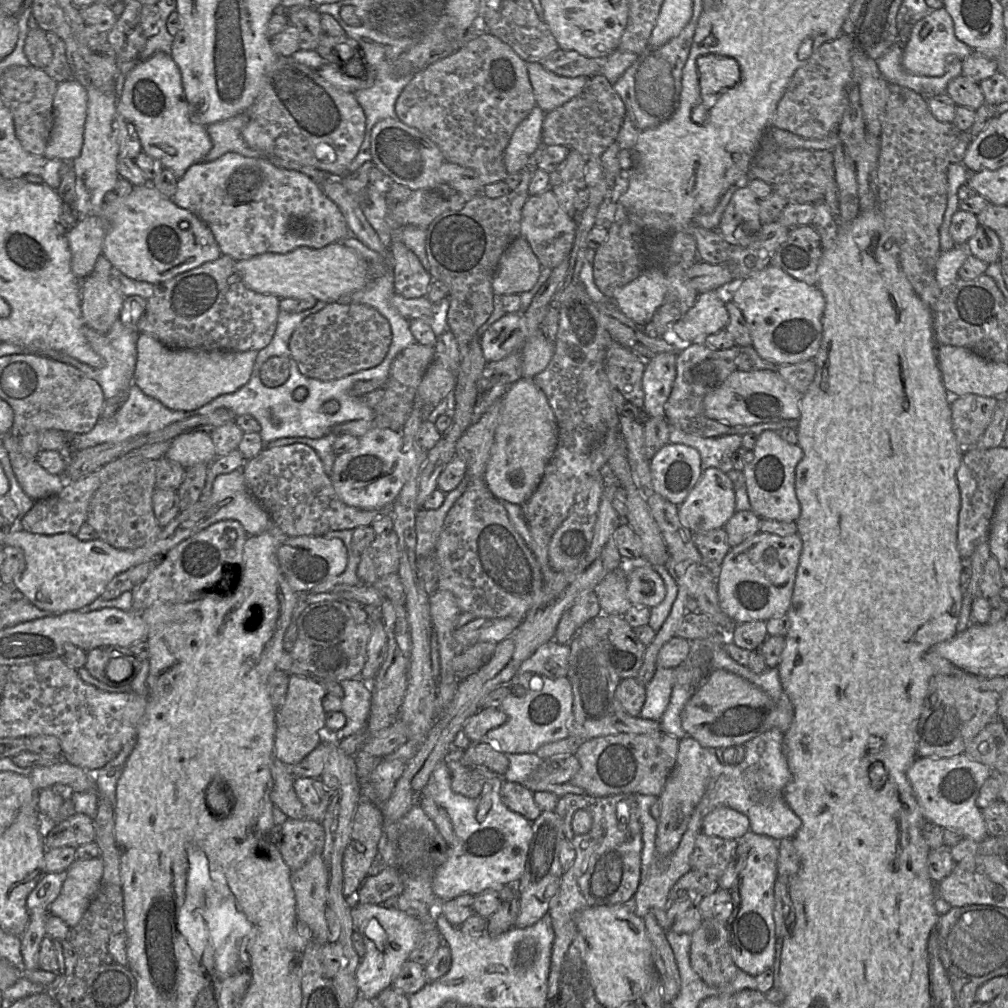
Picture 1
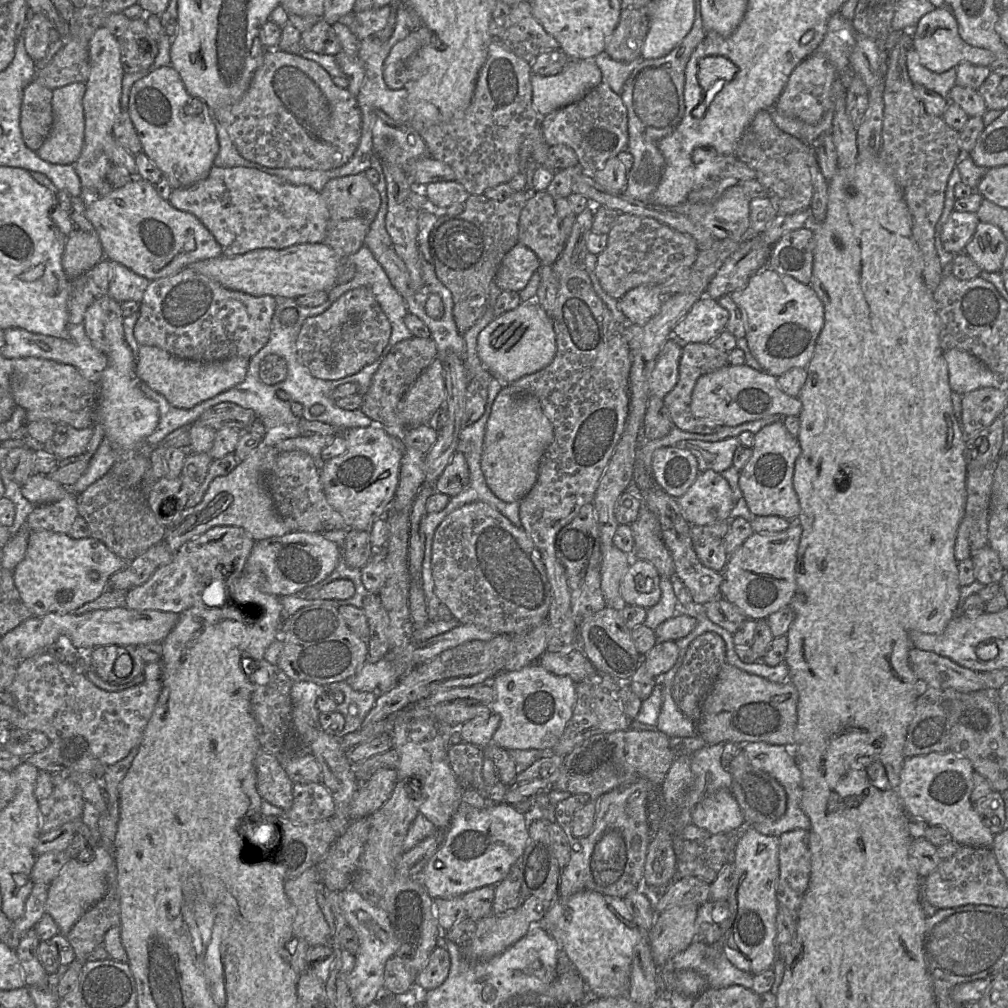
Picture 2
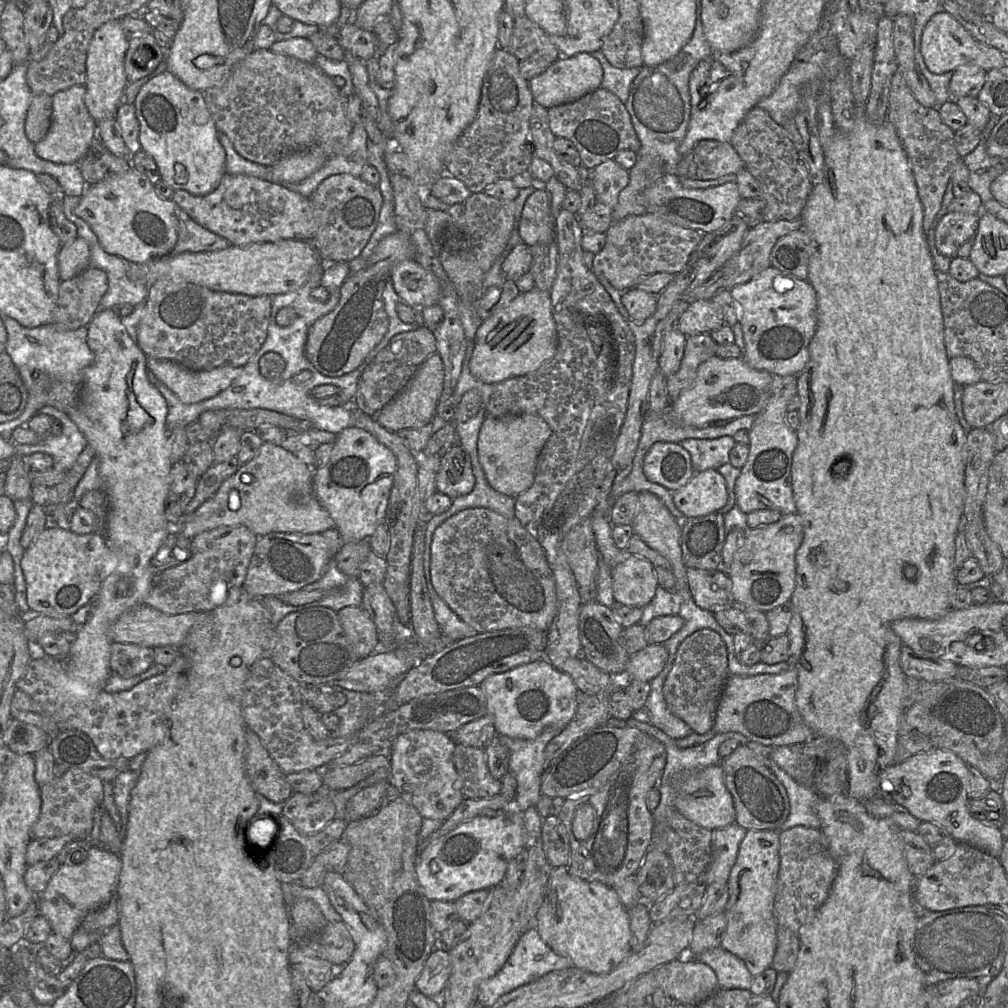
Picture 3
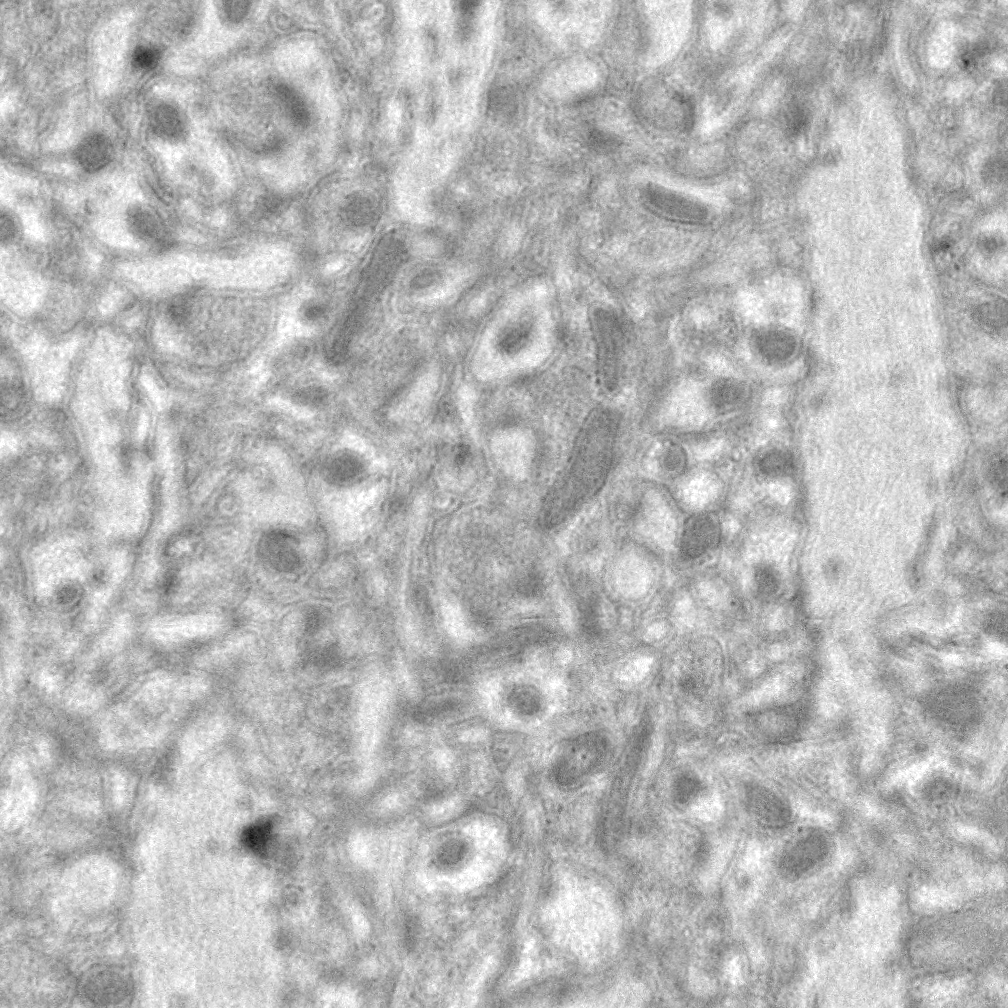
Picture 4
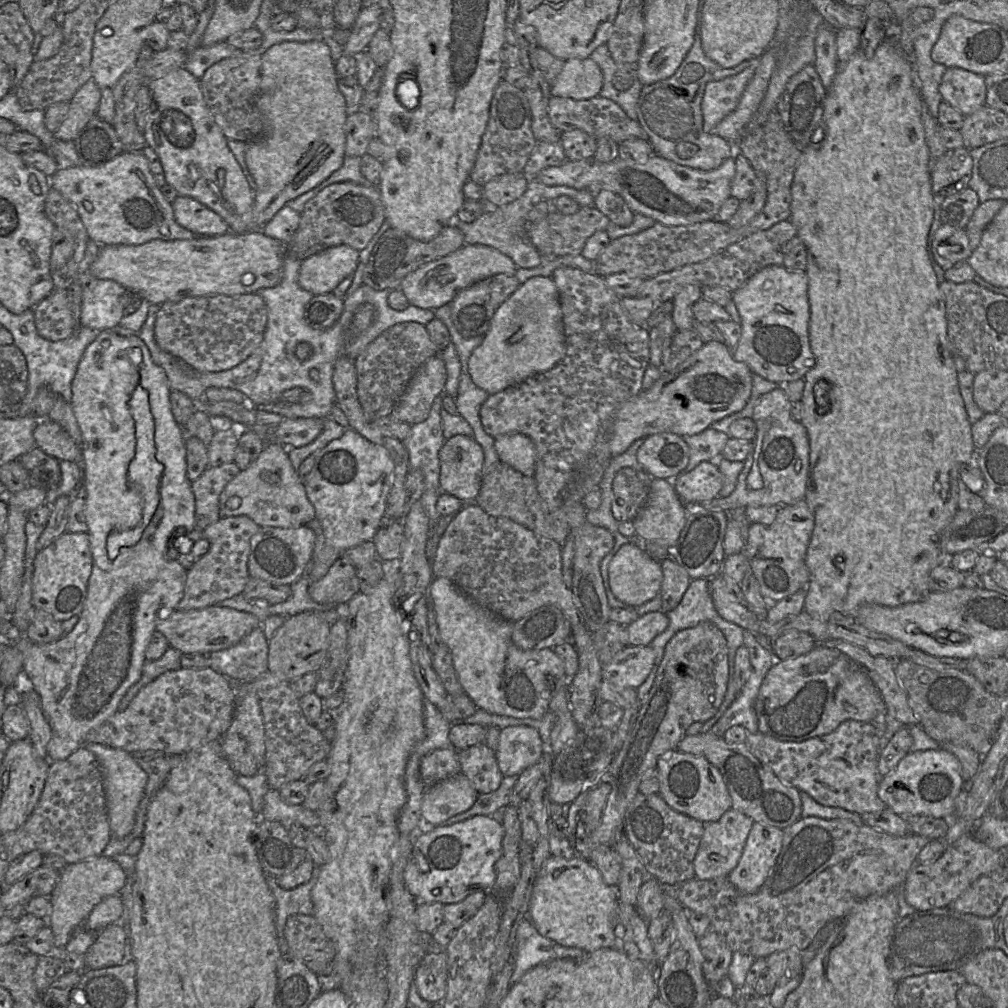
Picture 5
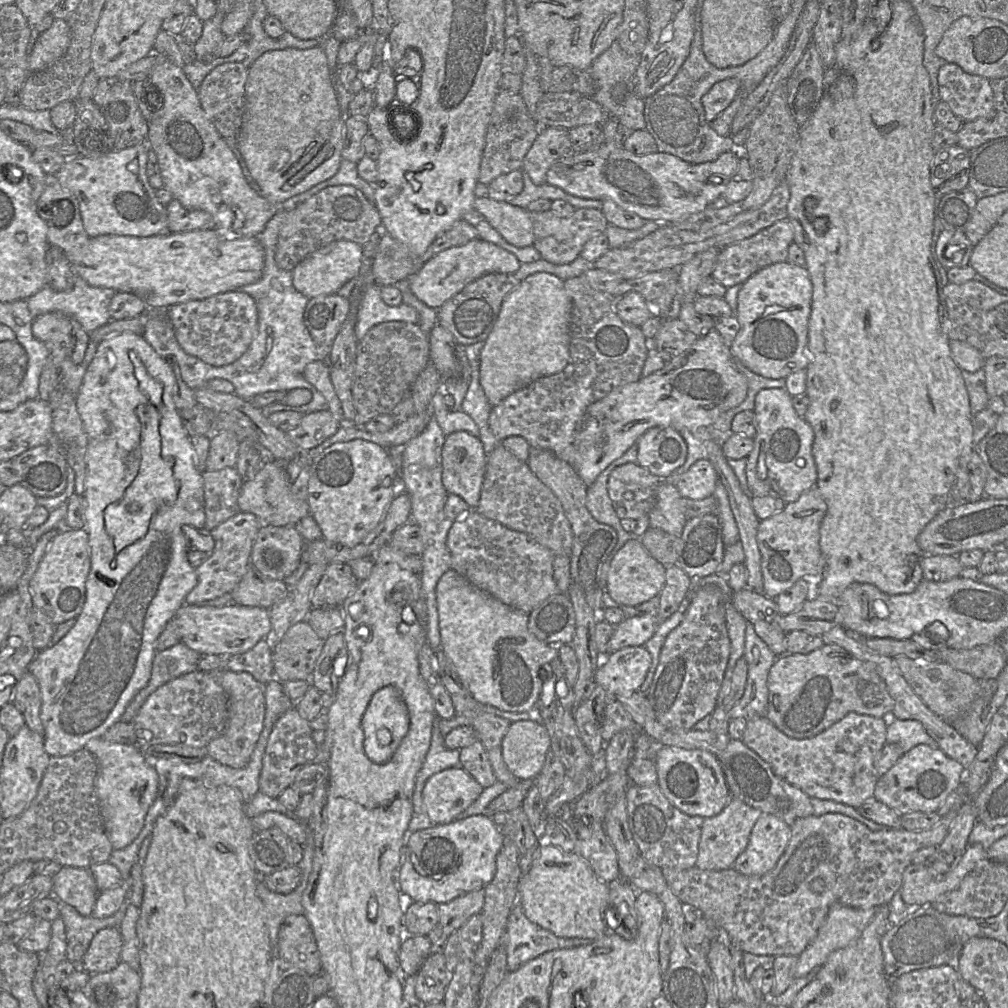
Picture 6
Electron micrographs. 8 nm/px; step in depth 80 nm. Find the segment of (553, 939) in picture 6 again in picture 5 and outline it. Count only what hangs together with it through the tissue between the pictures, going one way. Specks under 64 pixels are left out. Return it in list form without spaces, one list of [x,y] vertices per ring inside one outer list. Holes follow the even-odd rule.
[[[528,917],[523,918],[516,930],[513,950],[514,969],[510,986],[515,984],[528,970],[554,959],[582,957],[587,951],[576,947],[562,946],[542,936]]]

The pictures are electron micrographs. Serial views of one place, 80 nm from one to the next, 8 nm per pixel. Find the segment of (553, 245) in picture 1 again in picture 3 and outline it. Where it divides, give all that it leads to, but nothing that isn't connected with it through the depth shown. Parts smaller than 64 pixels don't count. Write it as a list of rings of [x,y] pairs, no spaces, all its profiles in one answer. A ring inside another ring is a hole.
[[[536,185],[536,190],[526,200],[519,220],[518,232],[522,243],[528,247],[554,241],[555,220],[543,186]]]

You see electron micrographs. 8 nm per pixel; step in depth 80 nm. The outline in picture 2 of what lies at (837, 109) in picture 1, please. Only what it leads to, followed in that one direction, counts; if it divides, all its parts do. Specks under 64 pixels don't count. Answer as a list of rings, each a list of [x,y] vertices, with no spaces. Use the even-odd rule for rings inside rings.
[[[817,50],[800,63],[790,75],[788,82],[779,96],[775,109],[782,115],[799,119],[808,124],[817,124],[833,108],[833,83],[836,70],[832,63]]]

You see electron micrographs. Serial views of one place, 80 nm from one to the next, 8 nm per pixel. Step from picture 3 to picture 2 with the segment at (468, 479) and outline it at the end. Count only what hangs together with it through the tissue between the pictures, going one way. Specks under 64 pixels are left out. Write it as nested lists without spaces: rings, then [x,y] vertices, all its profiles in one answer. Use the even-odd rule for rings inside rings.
[[[456,451],[441,476],[435,482],[435,490],[453,497],[461,493],[469,483],[469,467],[463,453]]]

